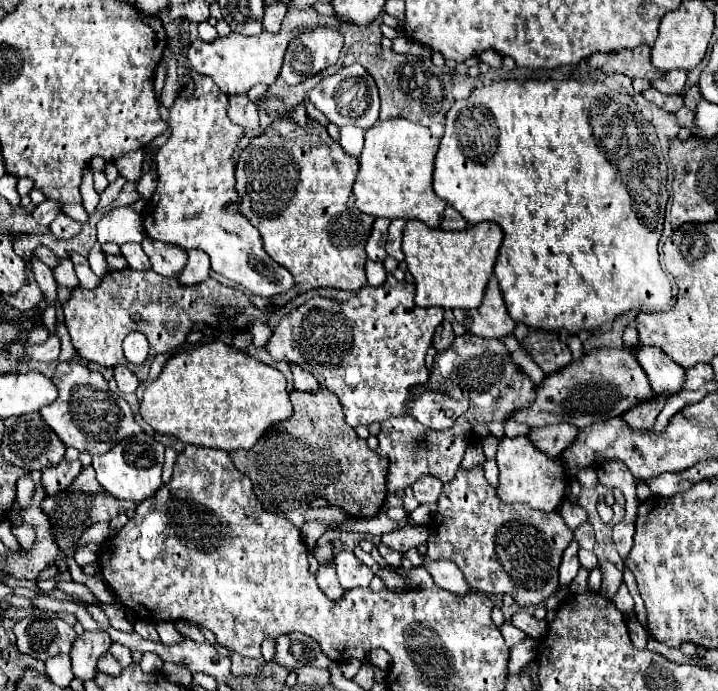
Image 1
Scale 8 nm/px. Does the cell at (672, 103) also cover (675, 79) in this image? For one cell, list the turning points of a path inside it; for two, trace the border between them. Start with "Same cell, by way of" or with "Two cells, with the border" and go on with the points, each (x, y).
Two cells, with the border (652, 88), (657, 89), (658, 91), (660, 91), (660, 93), (665, 93), (668, 95), (683, 94)

